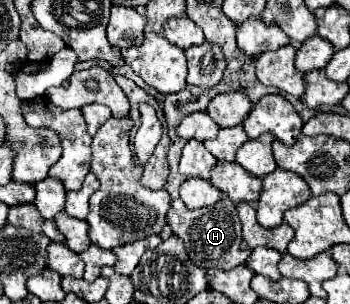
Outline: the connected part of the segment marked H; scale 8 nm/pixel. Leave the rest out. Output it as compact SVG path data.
M180 198L172 200L172 208L168 210L166 220L172 232L184 242L188 256L196 266L202 266L206 270L208 268L230 270L236 268L238 264L244 264L246 258L250 256L250 250L240 250L240 240L242 240L240 218L236 206L228 198L222 198L214 206L198 208L198 210L188 210Z

